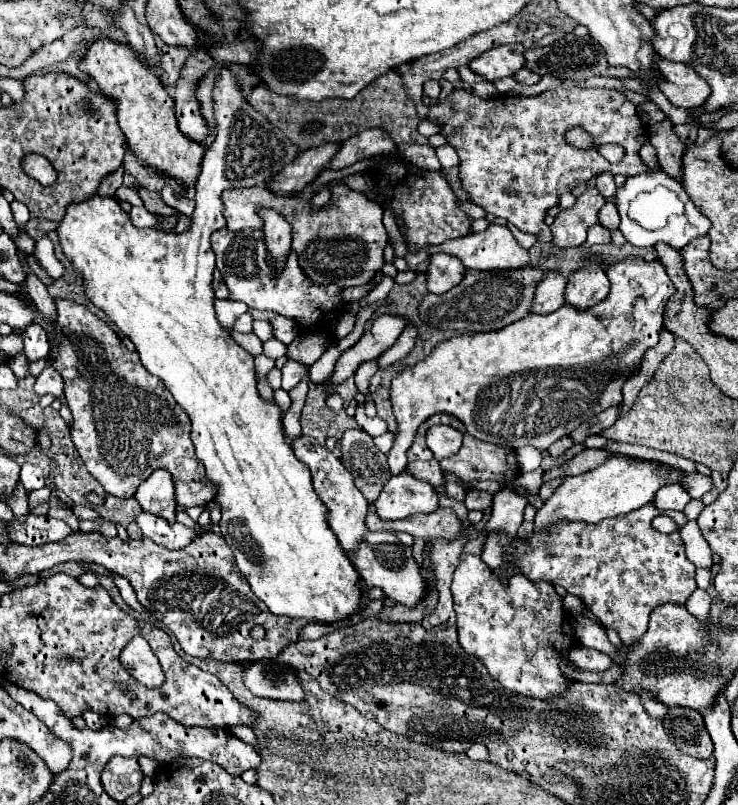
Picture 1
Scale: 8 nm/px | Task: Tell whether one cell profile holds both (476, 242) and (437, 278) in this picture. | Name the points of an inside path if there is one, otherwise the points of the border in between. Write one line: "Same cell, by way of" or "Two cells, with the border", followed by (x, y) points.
Two cells, with the border (435, 250), (437, 252), (447, 253), (453, 255), (454, 257), (457, 257), (463, 263), (463, 266), (467, 269)

